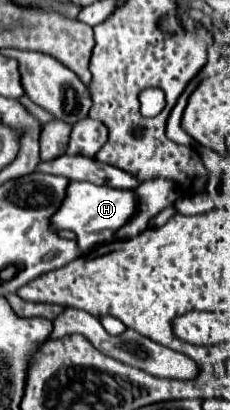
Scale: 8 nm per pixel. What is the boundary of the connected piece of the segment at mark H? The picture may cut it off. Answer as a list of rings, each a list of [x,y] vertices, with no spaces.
[[[71,183],[67,187],[67,197],[57,215],[51,219],[51,223],[57,229],[71,229],[77,233],[79,251],[89,251],[101,243],[109,243],[113,235],[131,221],[131,217],[137,213],[139,199],[135,191],[123,191],[123,189],[109,189],[109,187],[97,187],[93,183]]]

